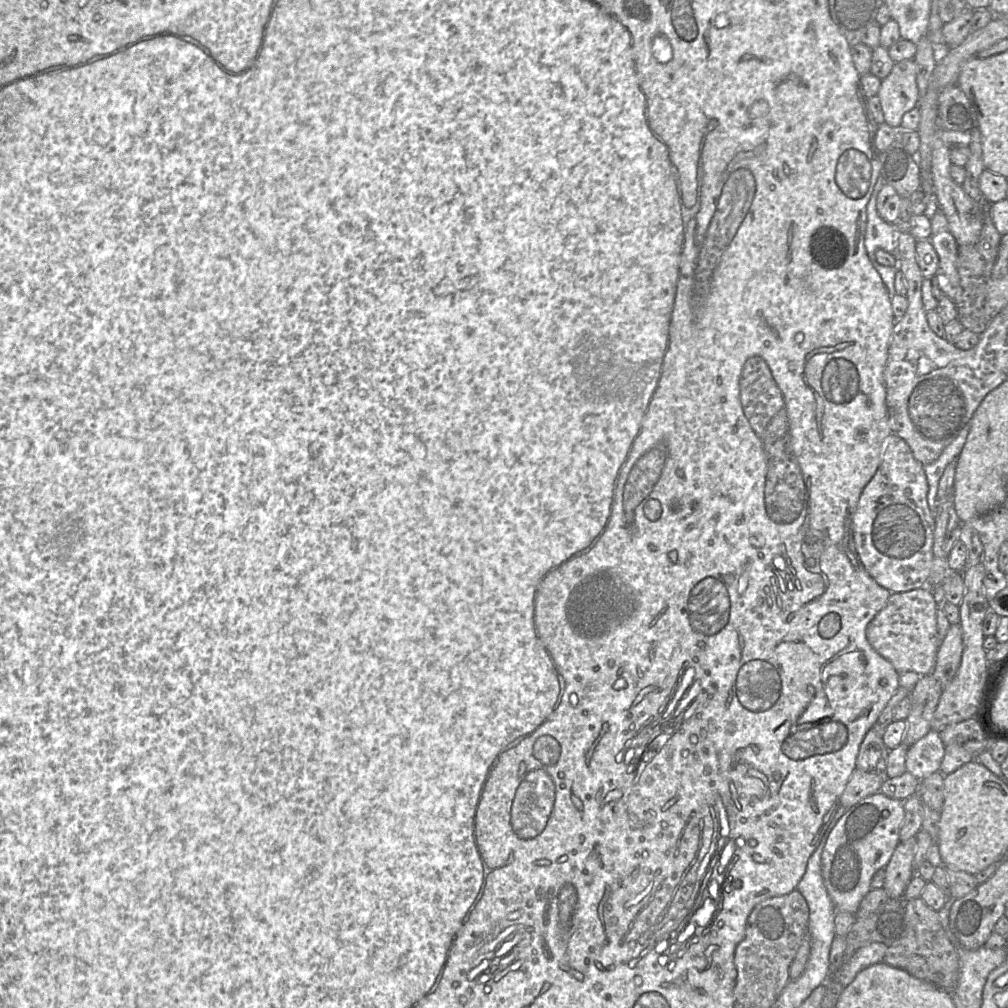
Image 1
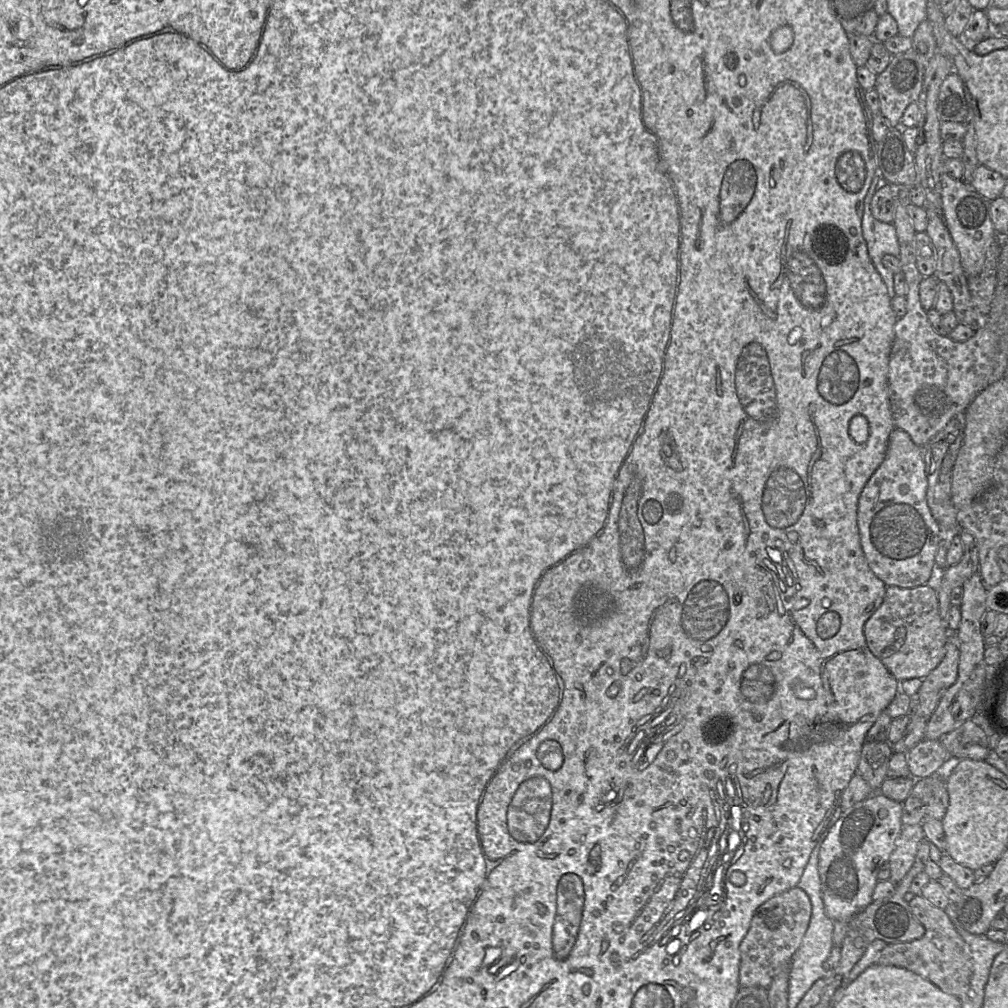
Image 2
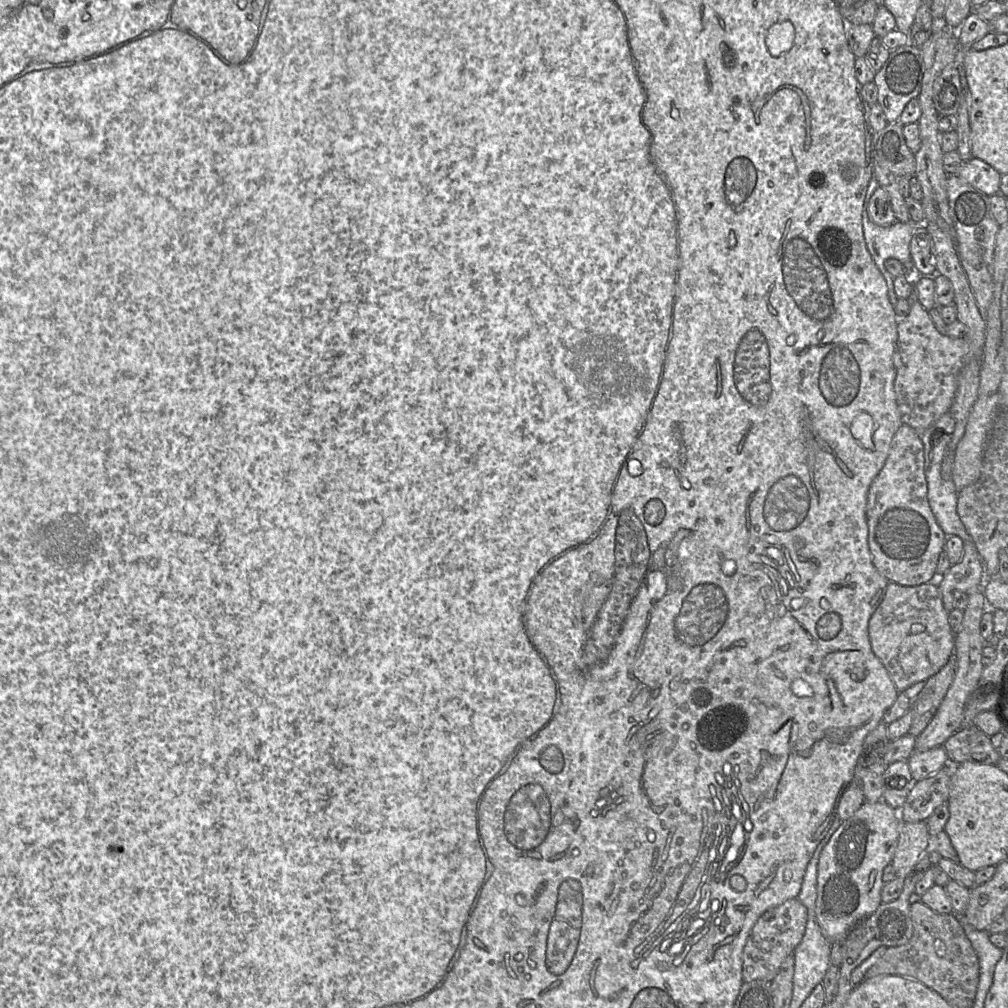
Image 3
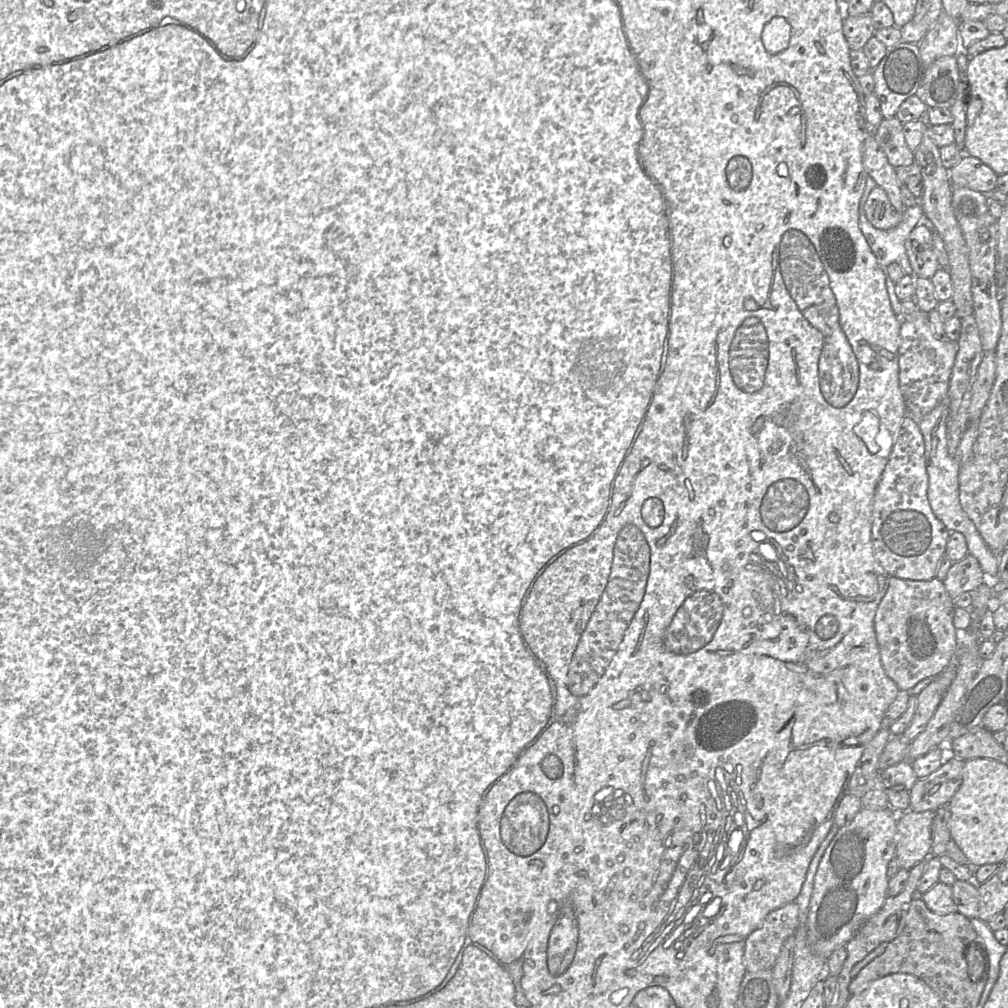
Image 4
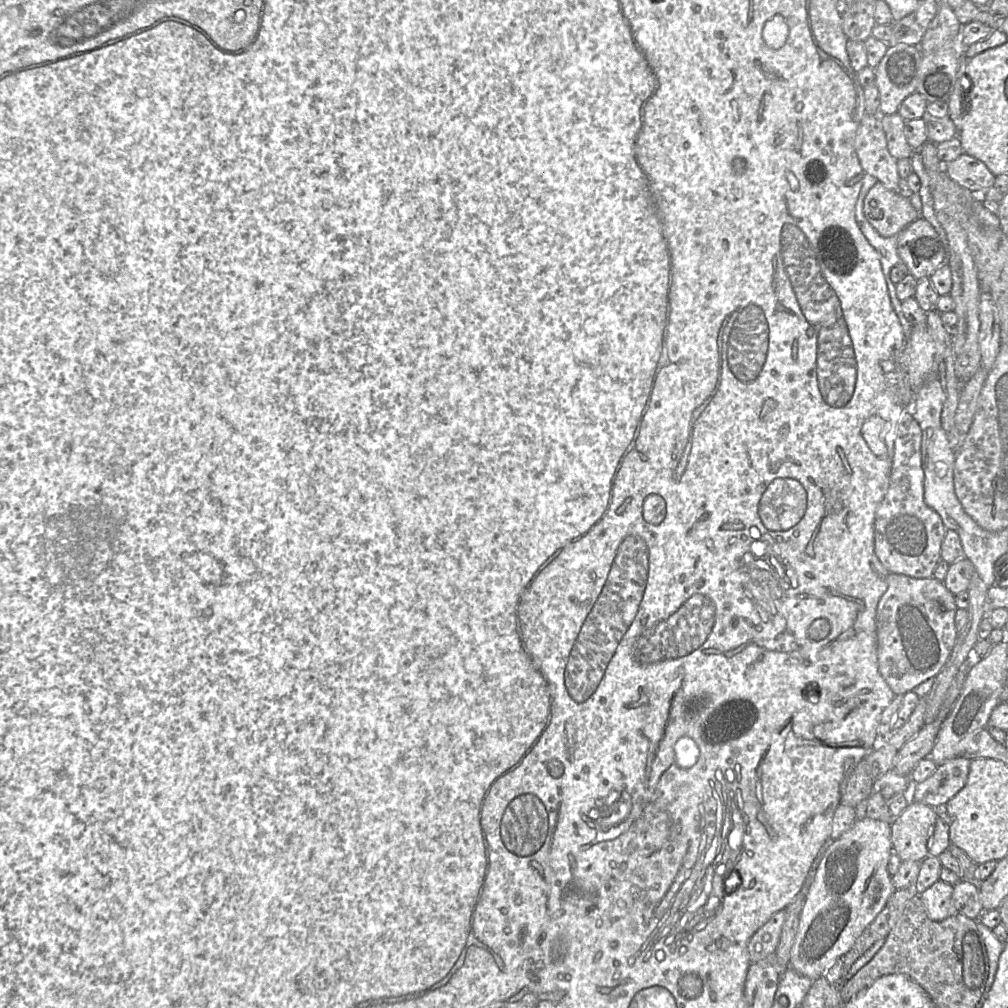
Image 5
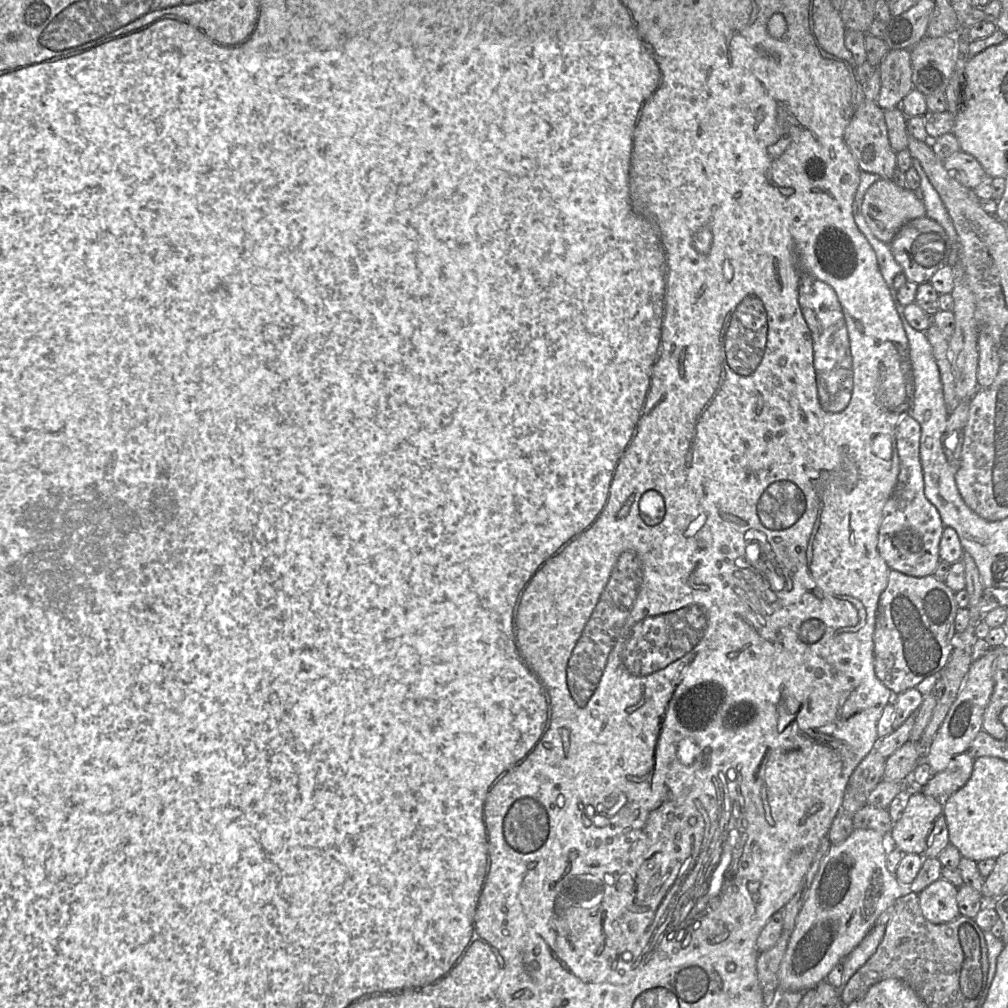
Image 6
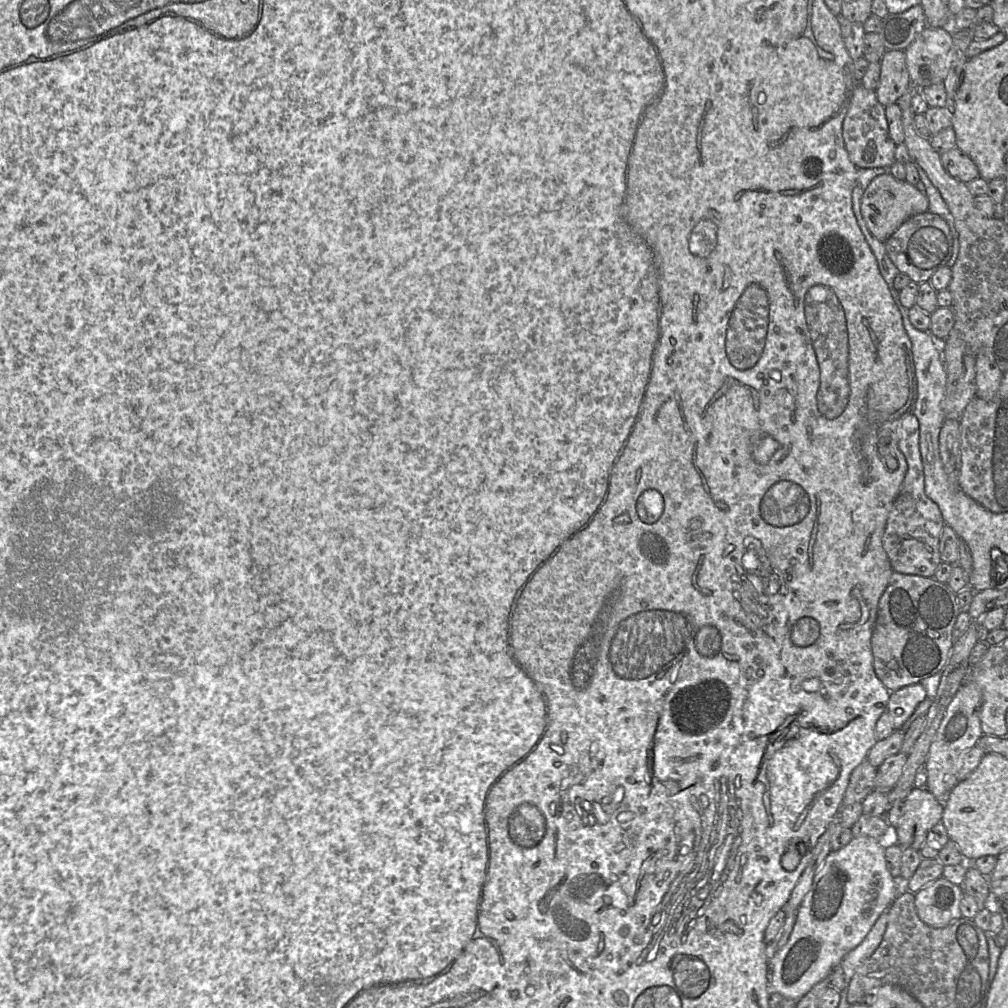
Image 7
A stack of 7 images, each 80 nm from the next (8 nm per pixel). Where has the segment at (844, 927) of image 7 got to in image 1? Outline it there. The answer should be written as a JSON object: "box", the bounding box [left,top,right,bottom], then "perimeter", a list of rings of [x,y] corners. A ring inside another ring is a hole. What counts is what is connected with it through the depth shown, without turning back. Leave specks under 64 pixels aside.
{"box":[822,791,904,915],"perimeter":[[[878,791],[848,808],[833,827],[822,852],[822,874],[824,884],[836,911],[856,915],[861,900],[871,890],[873,875],[878,869],[884,868],[888,864],[900,842],[900,829],[904,817],[904,800],[890,798]]]}

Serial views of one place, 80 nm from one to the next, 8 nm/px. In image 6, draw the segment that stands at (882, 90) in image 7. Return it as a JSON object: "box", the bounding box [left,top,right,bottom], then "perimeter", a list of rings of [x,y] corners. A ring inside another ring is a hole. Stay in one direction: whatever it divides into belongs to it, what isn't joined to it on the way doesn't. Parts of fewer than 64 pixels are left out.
{"box":[877,49,914,111],"perimeter":[[[910,49],[889,50],[877,69],[880,73],[878,106],[884,111],[899,107],[914,89]]]}

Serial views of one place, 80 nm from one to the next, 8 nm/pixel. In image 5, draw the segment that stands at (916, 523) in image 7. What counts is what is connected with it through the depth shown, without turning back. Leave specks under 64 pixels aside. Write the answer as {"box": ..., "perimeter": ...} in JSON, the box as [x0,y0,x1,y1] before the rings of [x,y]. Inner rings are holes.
{"box":[875,411,946,578],"perimeter":[[[911,411],[904,412],[897,424],[889,487],[876,511],[875,554],[890,573],[931,578],[941,560],[946,528],[939,514],[924,500],[921,443],[918,422]]]}

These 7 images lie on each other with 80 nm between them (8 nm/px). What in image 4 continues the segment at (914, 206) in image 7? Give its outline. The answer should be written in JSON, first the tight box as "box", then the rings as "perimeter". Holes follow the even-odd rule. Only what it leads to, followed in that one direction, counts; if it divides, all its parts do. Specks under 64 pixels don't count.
{"box":[865,186,903,230],"perimeter":[[[880,186],[872,189],[865,204],[868,221],[877,229],[889,230],[896,227],[903,218],[891,204],[886,192]]]}

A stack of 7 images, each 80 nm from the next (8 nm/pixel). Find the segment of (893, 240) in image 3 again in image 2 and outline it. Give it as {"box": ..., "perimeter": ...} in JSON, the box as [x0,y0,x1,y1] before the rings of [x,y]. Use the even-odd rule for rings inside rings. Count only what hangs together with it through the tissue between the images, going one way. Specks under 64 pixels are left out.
{"box":[862,171,900,299],"perimeter":[[[877,171],[864,199],[862,232],[866,241],[869,257],[881,275],[887,287],[888,295],[892,299],[896,296],[894,291],[894,274],[883,265],[882,257],[885,254],[899,257],[900,247],[896,228],[894,223],[885,223],[875,219],[871,212],[872,197],[877,191],[878,186],[883,182],[883,178]]]}

